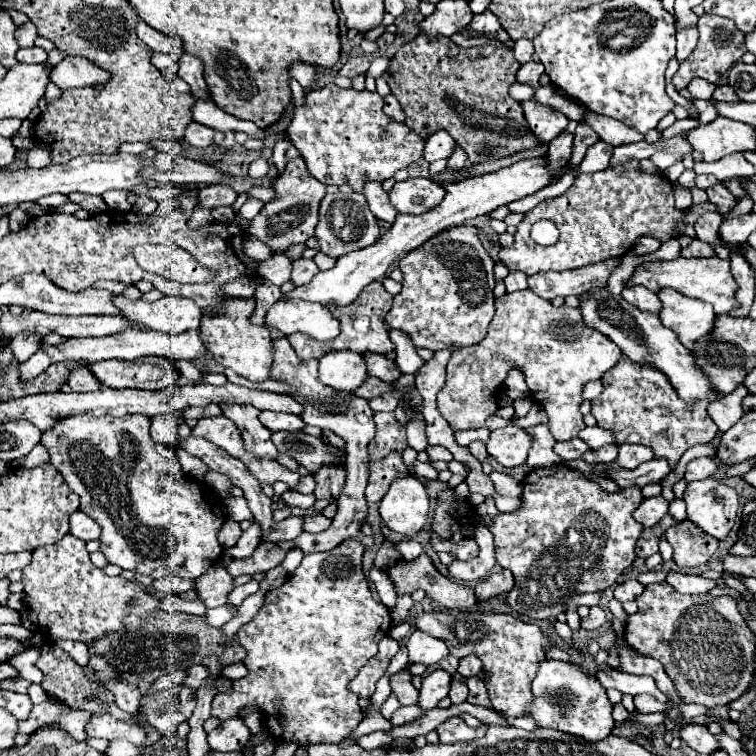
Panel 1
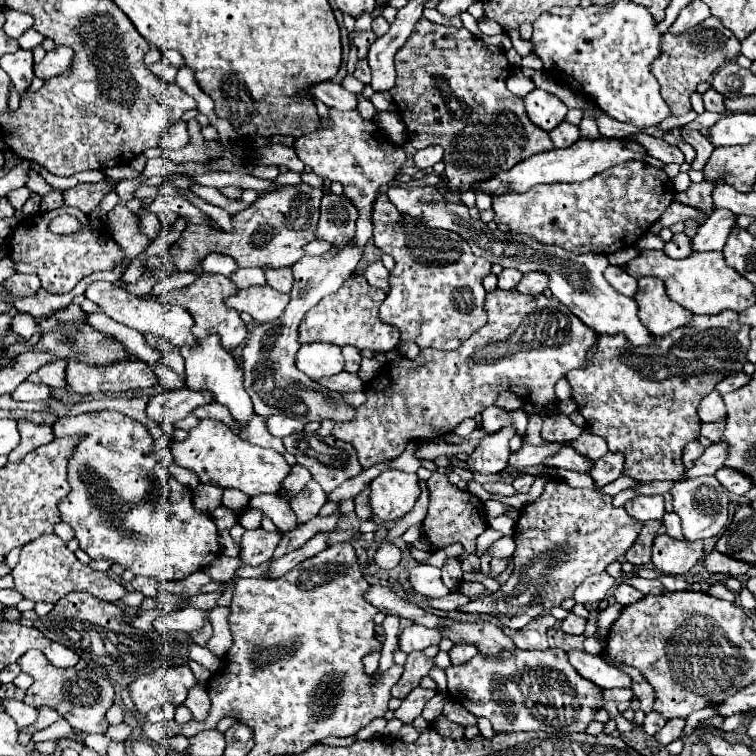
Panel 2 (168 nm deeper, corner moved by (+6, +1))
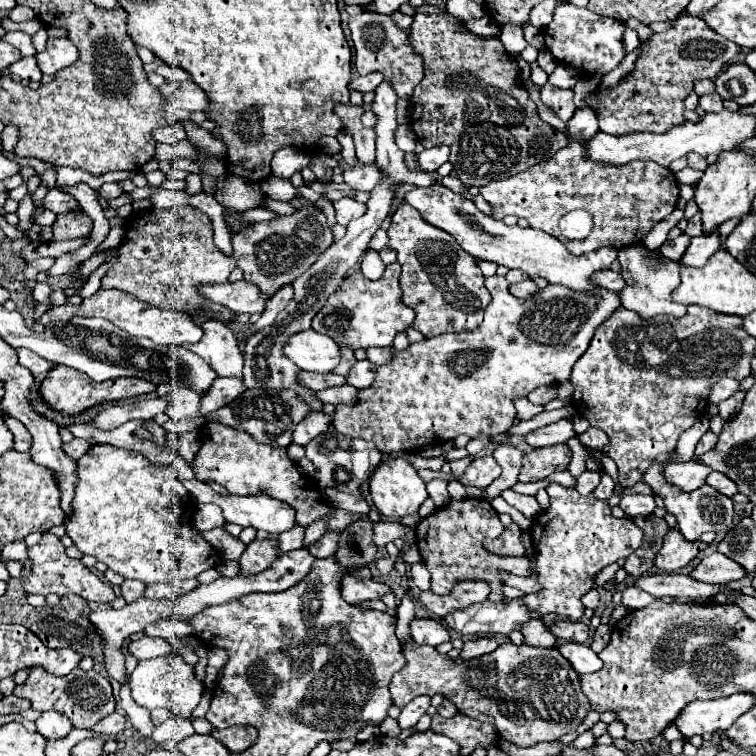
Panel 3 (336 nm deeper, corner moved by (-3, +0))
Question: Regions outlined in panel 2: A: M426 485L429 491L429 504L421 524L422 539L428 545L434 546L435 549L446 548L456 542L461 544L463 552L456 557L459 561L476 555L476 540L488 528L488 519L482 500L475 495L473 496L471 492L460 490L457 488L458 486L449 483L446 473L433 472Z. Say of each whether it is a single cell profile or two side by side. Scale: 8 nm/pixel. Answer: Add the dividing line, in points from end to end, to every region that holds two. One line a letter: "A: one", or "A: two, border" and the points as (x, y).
A: one

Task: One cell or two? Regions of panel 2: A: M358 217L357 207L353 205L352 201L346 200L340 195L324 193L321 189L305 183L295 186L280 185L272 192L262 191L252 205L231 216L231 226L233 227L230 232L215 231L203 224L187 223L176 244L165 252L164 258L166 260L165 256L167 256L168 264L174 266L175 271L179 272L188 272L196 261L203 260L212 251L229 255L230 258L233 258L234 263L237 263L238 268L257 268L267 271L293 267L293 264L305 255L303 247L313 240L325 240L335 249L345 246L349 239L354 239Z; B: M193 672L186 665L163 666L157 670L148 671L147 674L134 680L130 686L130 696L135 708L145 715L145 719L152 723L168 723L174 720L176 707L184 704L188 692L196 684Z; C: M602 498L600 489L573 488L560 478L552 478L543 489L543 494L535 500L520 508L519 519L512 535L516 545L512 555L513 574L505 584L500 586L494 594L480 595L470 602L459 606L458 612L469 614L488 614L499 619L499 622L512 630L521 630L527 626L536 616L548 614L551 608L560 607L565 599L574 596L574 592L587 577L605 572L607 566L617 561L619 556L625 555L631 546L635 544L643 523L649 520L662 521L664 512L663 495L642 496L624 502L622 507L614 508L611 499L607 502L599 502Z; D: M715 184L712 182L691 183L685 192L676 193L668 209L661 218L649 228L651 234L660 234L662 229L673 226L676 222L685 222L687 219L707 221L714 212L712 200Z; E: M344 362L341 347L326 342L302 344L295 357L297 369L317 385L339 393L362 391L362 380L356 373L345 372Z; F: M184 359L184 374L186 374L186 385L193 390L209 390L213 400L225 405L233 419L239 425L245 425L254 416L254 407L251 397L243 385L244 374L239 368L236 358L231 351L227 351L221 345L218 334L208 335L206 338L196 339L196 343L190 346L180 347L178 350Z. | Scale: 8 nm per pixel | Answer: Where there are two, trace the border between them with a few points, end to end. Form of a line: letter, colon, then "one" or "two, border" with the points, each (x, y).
A: two, border (324, 193), (319, 202), (319, 217), (315, 231), (316, 238)
B: two, border (175, 707), (172, 704), (165, 703), (152, 707), (144, 714)
C: two, border (622, 506), (631, 516), (642, 523)
D: two, border (675, 201), (697, 209), (702, 218)
E: two, border (344, 371), (318, 377), (314, 381)
F: one

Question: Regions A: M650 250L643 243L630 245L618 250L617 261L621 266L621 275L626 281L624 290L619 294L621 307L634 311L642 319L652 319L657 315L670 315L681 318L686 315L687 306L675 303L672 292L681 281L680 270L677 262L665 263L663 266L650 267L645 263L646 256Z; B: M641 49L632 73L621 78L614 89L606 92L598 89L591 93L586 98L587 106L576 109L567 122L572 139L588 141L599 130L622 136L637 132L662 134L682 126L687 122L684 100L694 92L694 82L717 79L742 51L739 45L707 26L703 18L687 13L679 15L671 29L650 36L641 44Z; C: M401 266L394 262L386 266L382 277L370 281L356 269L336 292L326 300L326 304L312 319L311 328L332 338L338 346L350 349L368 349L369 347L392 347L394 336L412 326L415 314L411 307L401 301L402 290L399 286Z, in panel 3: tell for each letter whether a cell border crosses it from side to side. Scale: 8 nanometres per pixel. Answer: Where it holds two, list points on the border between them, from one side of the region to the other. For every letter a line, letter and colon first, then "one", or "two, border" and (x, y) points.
A: one
B: two, border (586, 106), (595, 111), (599, 129)
C: one

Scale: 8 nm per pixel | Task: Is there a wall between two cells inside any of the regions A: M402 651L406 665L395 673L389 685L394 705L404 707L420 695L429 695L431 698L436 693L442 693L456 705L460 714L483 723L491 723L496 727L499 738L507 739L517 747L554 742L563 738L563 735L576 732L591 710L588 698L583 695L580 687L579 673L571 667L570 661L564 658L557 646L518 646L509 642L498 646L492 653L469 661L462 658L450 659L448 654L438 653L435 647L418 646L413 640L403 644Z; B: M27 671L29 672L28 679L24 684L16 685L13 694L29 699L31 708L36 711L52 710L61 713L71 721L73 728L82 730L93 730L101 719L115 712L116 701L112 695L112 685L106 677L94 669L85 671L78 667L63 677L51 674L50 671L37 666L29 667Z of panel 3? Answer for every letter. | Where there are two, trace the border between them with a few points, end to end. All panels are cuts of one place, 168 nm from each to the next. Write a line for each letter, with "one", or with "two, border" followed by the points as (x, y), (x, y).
A: one
B: one

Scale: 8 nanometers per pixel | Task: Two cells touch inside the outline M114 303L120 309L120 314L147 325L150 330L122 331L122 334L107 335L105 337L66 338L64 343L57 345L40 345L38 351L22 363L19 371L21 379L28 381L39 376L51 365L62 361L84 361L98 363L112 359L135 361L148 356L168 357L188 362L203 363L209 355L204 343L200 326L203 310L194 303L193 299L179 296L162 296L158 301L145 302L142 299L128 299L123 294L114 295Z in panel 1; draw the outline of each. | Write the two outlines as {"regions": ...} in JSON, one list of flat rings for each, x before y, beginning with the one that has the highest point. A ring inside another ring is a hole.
{"regions":[[[116,294,114,303,124,317,168,335,200,328,202,323,203,310,187,297,162,296,158,301,145,302]],[[200,328,183,331,179,335,168,335,154,330,122,331,122,334,107,335,105,337,87,337,87,338,66,338,64,343,57,345,40,345,38,351,31,355,27,361,22,363,19,371,21,379,28,381,39,376,51,365,62,361,84,361,86,363,98,363,99,361,108,361,112,359,122,361,135,361,148,356,168,357,177,360,187,360,188,362,203,363,209,355,204,343]]]}

